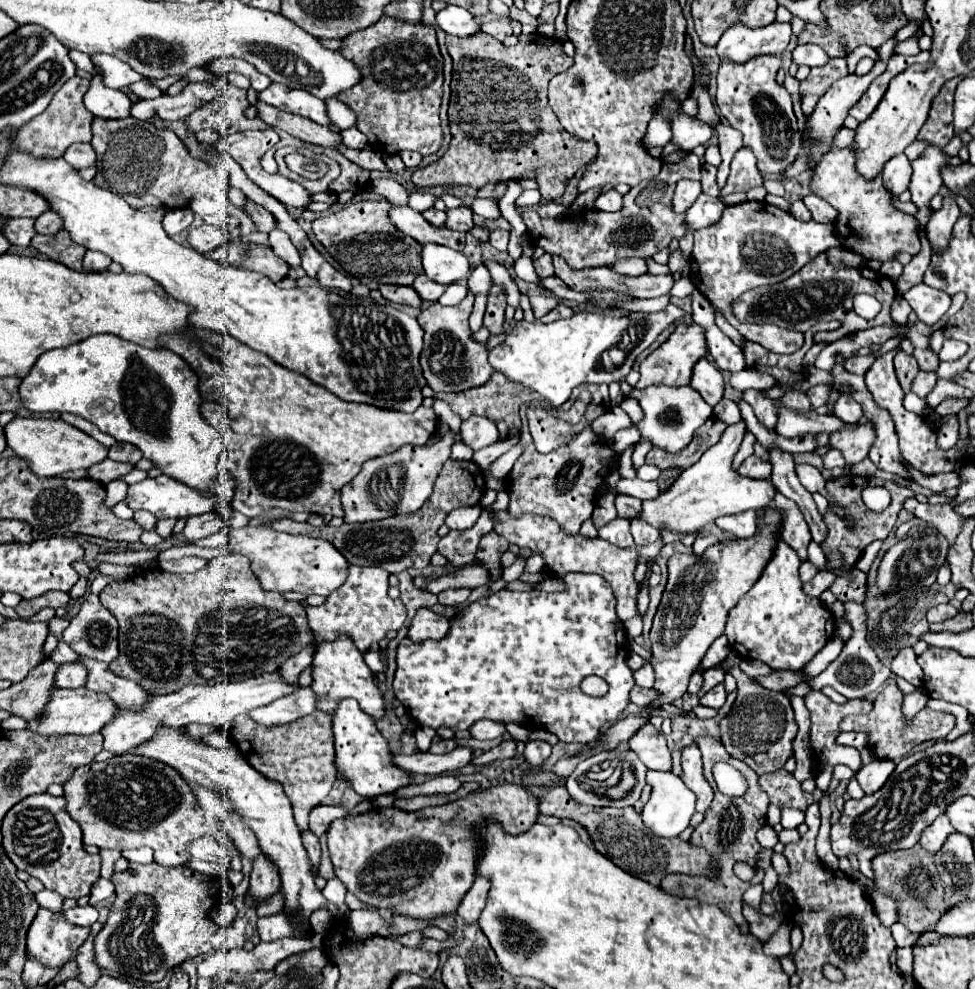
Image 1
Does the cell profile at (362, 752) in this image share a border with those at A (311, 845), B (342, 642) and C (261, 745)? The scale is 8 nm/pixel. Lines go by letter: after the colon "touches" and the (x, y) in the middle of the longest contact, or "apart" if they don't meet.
A: apart
B: touches (358, 704)
C: touches (333, 746)

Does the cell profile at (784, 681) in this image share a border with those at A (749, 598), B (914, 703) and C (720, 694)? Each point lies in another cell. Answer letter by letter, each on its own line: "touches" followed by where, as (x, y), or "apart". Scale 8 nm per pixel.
A: touches (786, 669)
B: apart
C: apart

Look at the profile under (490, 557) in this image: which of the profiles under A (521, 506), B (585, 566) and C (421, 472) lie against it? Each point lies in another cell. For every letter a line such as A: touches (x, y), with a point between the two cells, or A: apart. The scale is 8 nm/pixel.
A: apart
B: touches (501, 536)
C: apart

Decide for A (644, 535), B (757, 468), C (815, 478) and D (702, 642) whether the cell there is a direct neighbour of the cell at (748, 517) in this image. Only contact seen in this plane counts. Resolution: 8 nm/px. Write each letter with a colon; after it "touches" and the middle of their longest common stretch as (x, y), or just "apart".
A: apart
B: apart
C: apart
D: touches (749, 536)

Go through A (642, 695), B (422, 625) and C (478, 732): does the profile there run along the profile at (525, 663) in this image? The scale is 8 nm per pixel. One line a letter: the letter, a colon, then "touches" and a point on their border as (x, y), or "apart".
A: touches (630, 691)
B: touches (431, 638)
C: touches (489, 719)

